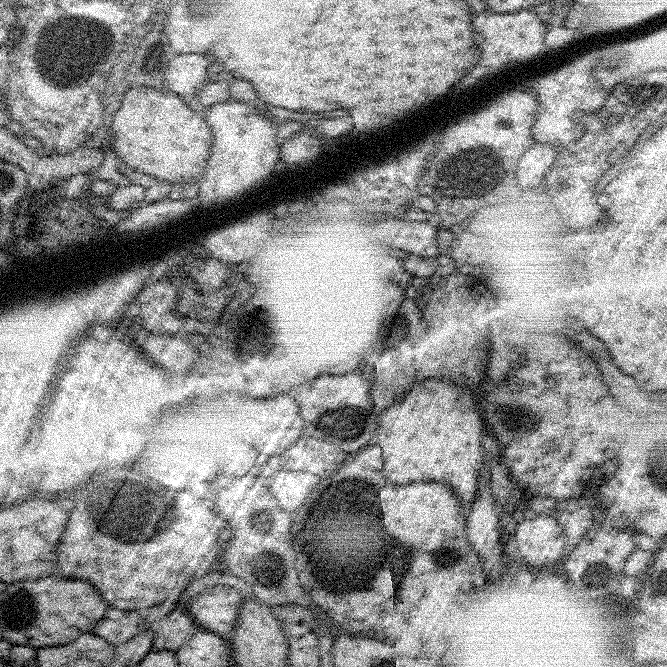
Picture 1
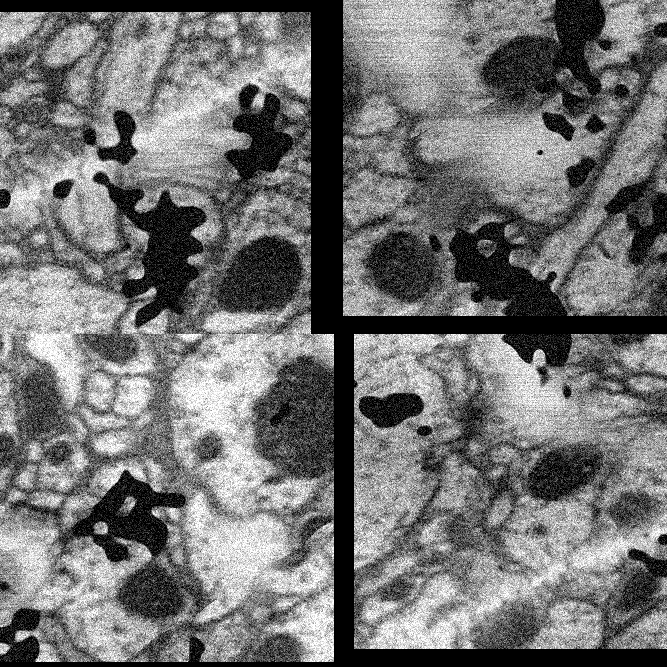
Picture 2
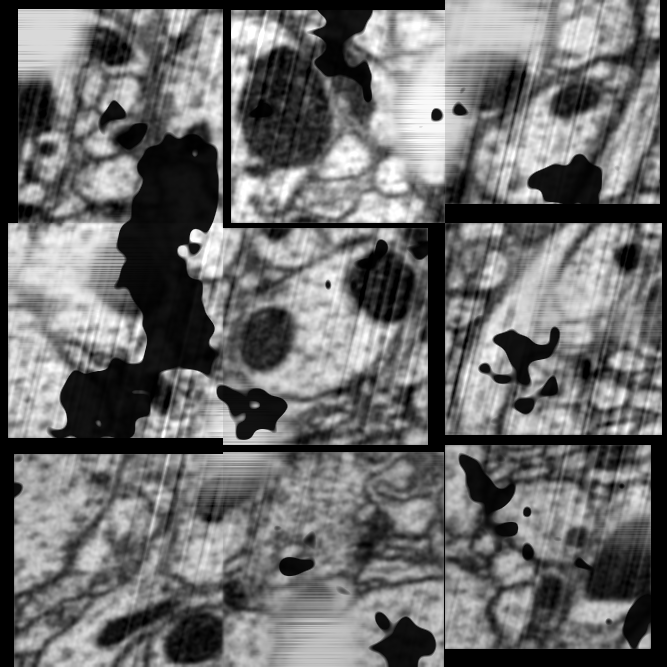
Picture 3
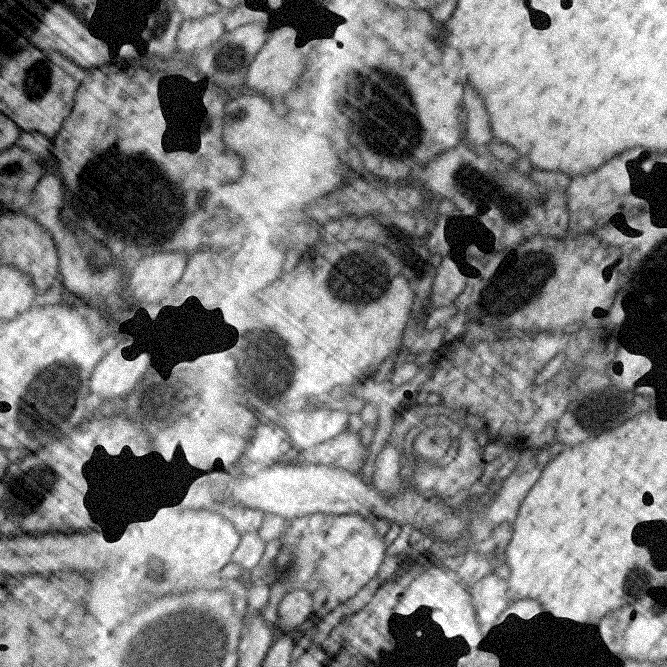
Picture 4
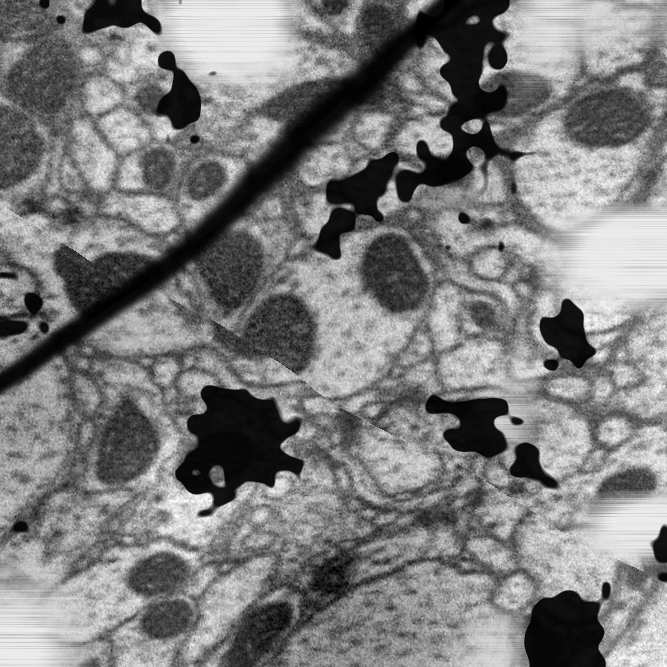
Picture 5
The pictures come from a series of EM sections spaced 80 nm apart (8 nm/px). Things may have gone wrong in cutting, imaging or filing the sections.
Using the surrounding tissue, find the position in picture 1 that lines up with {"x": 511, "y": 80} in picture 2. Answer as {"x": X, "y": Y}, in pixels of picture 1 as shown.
{"x": 147, "y": 501}

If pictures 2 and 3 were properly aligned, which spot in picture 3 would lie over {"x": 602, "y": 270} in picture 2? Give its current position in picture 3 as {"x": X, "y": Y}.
{"x": 593, "y": 273}

